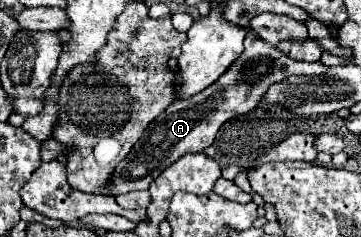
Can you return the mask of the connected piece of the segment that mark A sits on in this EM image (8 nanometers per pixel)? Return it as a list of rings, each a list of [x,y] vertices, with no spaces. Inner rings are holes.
[[[253,31],[247,33],[245,37],[245,51],[241,57],[213,83],[209,85],[203,93],[197,93],[185,101],[173,101],[165,113],[161,113],[143,133],[143,137],[133,145],[129,157],[125,157],[115,173],[111,183],[107,185],[109,193],[129,193],[129,191],[139,191],[139,189],[149,189],[153,179],[167,169],[171,163],[181,159],[187,153],[197,153],[207,149],[219,127],[233,119],[235,115],[249,113],[251,109],[257,107],[261,101],[261,93],[265,93],[273,83],[283,81],[289,75],[321,75],[327,73],[329,67],[323,65],[321,61],[317,63],[299,63],[295,59],[285,57],[275,45],[269,45],[267,41],[261,41]]]

